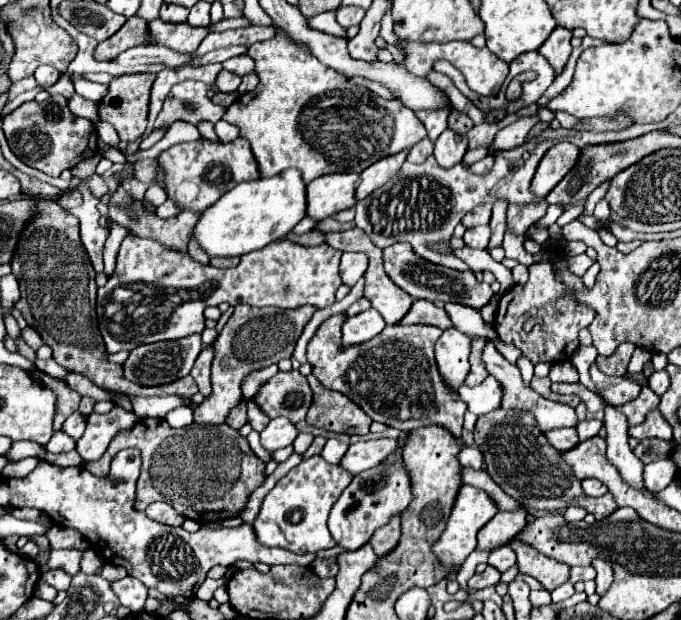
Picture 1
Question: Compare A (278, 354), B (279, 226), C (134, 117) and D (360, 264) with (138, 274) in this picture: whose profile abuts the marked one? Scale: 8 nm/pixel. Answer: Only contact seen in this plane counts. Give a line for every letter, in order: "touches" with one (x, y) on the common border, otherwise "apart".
A: touches (276, 306)
B: touches (263, 247)
C: apart
D: touches (338, 268)

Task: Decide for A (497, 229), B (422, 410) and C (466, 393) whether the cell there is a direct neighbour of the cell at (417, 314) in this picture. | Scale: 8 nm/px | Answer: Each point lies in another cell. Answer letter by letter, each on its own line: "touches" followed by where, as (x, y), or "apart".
A: apart
B: touches (422, 323)
C: apart

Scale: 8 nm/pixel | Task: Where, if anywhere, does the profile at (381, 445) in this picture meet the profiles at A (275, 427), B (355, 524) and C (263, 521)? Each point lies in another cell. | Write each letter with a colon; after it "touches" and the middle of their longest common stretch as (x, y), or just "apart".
A: apart
B: touches (366, 468)
C: touches (345, 470)

